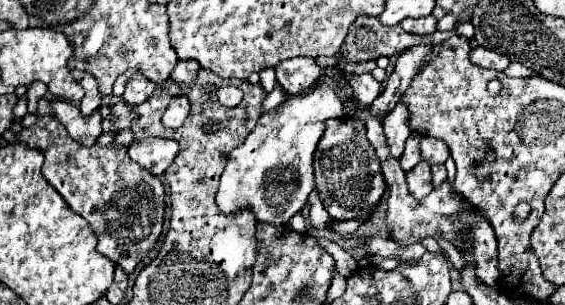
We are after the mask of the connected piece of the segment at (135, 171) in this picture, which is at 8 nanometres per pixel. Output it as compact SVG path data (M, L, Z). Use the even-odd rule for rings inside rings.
M51 115L39 117L33 127L23 129L17 135L17 141L23 141L45 155L45 179L61 193L61 197L65 197L67 205L89 223L99 237L99 253L131 273L163 231L163 183L143 167L135 165L135 161L127 157L125 147L83 147L71 141L63 125Z

